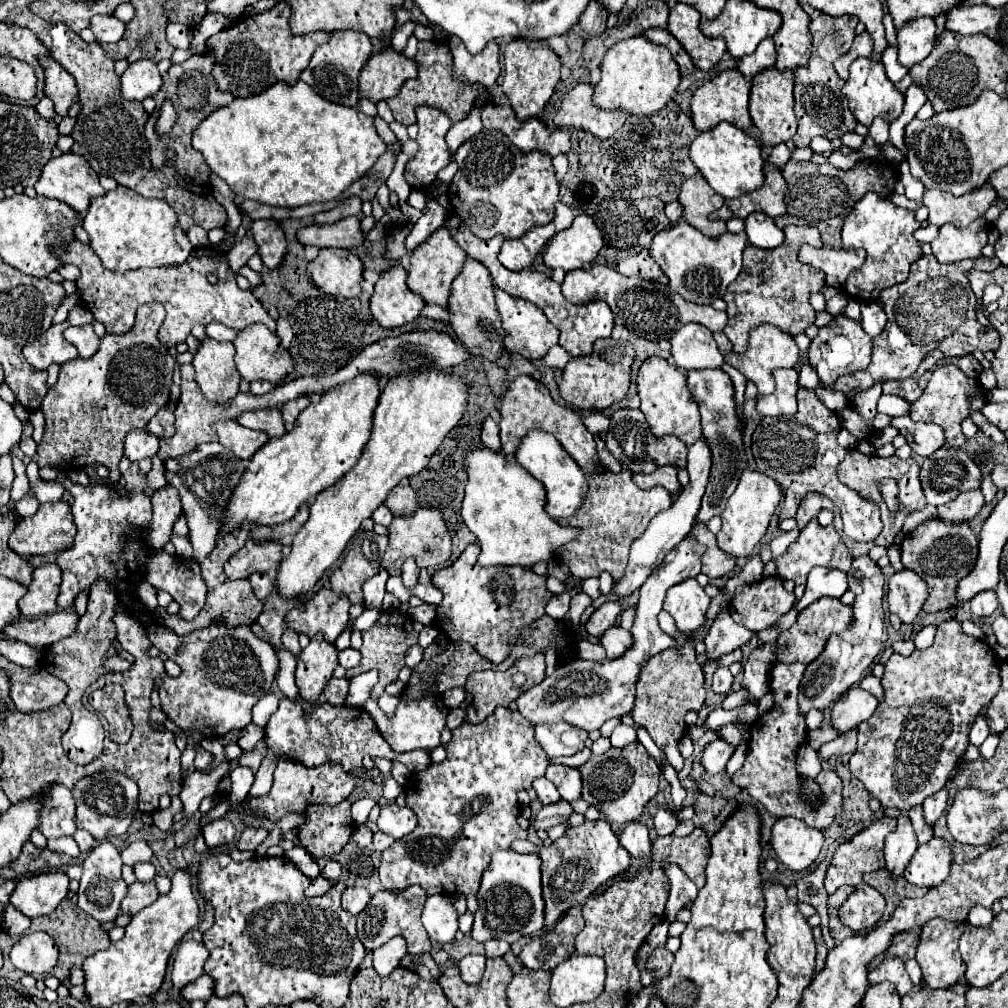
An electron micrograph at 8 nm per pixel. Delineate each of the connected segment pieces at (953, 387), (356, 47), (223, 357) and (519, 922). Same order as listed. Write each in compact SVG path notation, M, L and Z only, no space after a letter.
M940 364L926 390L922 392L922 396L912 404L912 410L910 410L910 418L914 422L934 422L934 424L940 424L944 430L946 430L946 440L950 446L954 448L962 448L964 442L966 442L966 436L962 434L962 428L960 428L960 422L964 418L968 418L974 410L982 410L982 404L988 404L988 398L984 396L984 390L980 386L978 380L972 380L972 386L970 386L970 378L954 364Z
M354 30L334 32L330 40L314 52L308 68L302 72L300 78L318 96L330 102L342 104L342 106L356 106L358 104L358 76L360 76L362 66L370 58L370 54L372 54L372 40L364 32L354 32Z
M206 338L192 362L196 382L214 404L226 404L240 392L240 372L234 366L234 344Z
M514 850L496 852L482 876L478 892L478 912L474 914L472 938L486 942L492 938L514 944L524 936L540 932L544 926L544 900L540 890L540 858L536 854L518 854Z

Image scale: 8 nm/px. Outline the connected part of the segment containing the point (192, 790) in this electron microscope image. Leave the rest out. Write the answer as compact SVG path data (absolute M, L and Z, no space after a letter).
M200 744L200 746L214 754L214 764L216 766L212 766L210 770L196 770L186 778L184 788L180 792L180 798L182 798L182 804L184 804L184 810L182 810L184 816L192 816L194 812L198 812L200 802L206 796L216 794L218 784L230 772L230 762L222 754L220 744Z

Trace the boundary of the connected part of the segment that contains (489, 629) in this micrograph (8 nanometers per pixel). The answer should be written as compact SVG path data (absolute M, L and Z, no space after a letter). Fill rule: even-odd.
M470 544L452 566L434 572L432 582L444 594L436 610L436 626L452 640L472 644L482 656L500 664L510 656L514 640L546 614L546 604L554 594L546 588L546 578L532 570L520 568L520 576L502 576L500 568L480 568L478 554L478 544Z

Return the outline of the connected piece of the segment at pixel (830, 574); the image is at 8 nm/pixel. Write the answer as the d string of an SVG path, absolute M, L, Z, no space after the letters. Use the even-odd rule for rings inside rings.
M814 568L808 574L806 592L798 604L798 610L804 610L806 606L810 606L812 602L816 602L818 598L824 598L824 596L840 598L846 590L848 590L846 572L838 572L838 570L830 570L830 568Z

